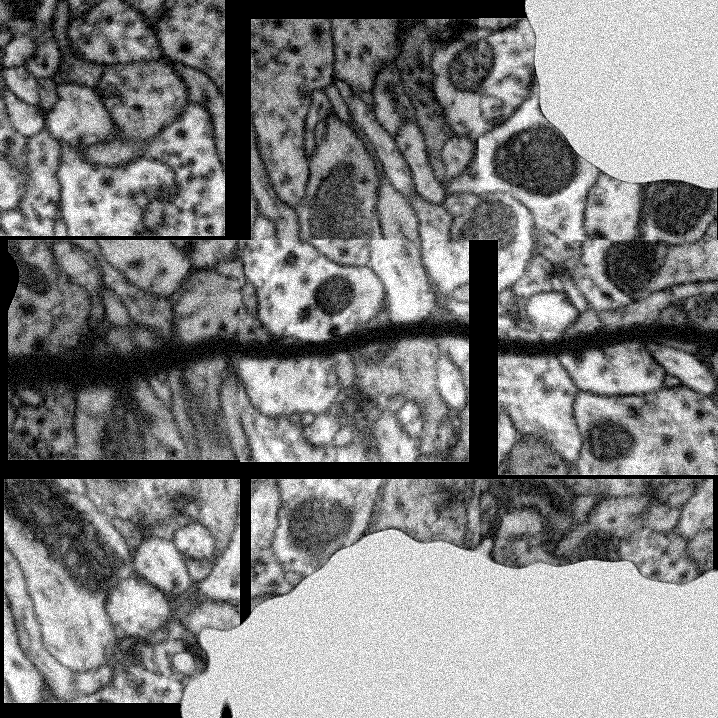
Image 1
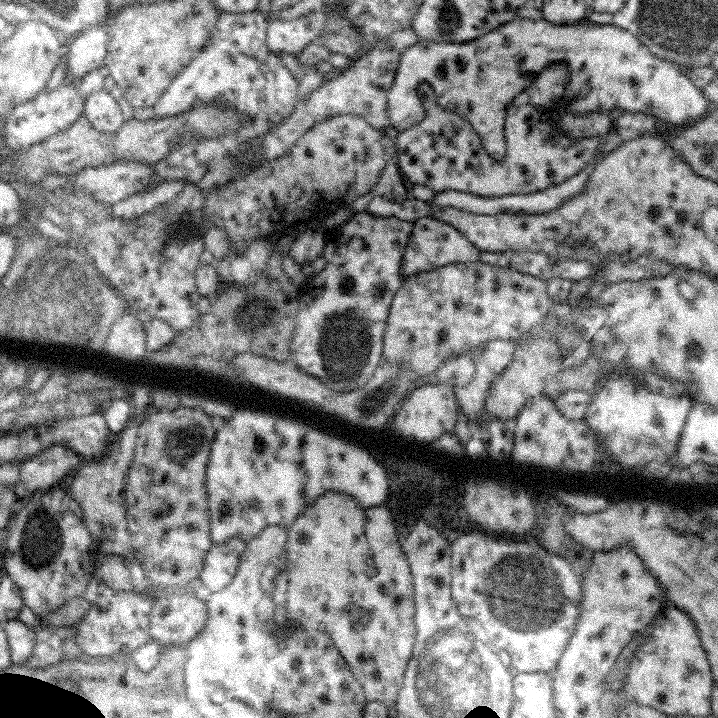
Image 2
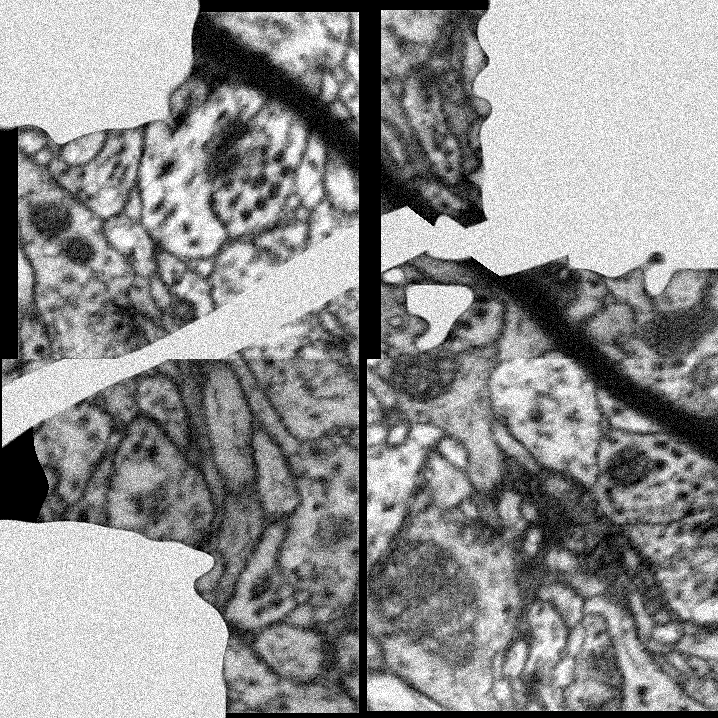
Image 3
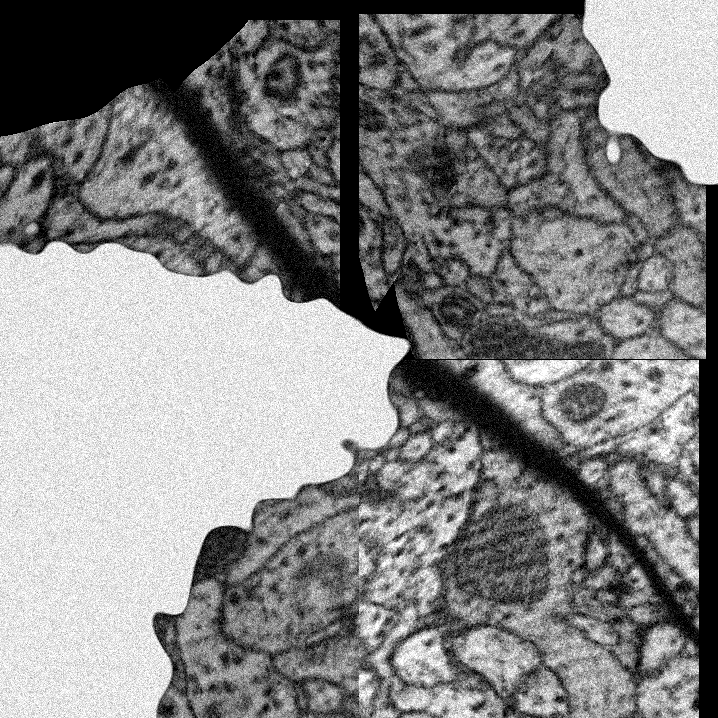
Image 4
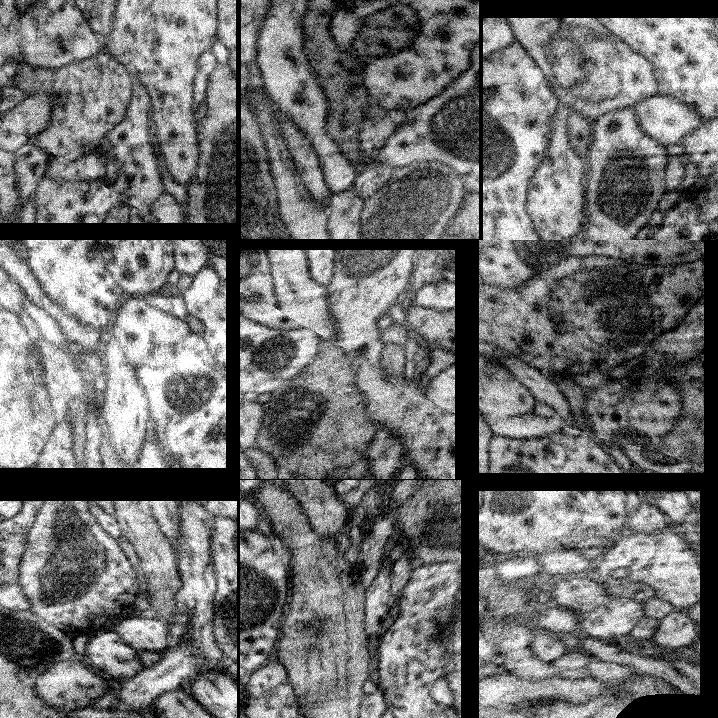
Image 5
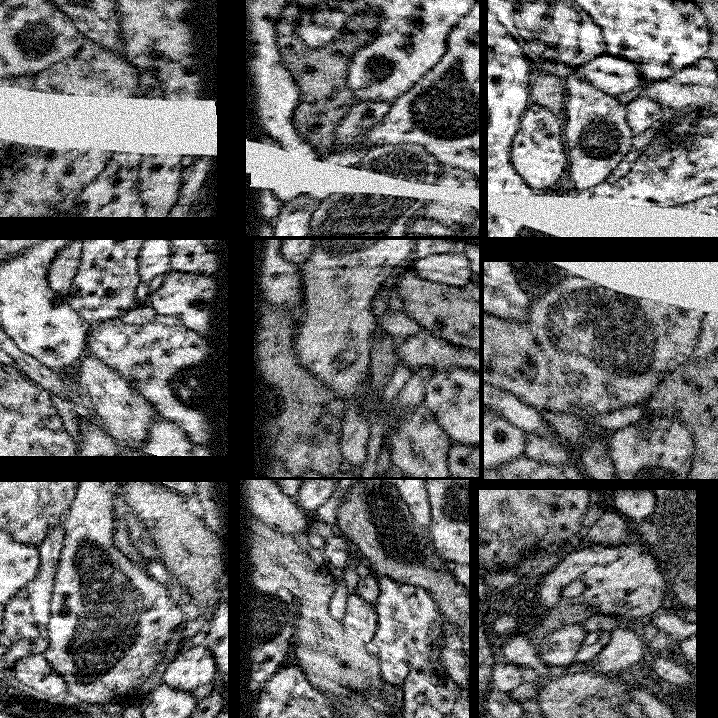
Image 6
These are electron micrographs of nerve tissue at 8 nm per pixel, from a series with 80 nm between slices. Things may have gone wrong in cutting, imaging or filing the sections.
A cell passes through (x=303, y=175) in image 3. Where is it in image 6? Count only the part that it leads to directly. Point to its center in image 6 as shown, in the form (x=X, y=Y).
(x=156, y=251)

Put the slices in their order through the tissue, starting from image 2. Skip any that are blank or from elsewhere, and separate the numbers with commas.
2, 4, 3, 1, 5, 6

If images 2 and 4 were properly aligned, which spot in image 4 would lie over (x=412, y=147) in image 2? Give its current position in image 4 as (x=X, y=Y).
(x=524, y=28)

